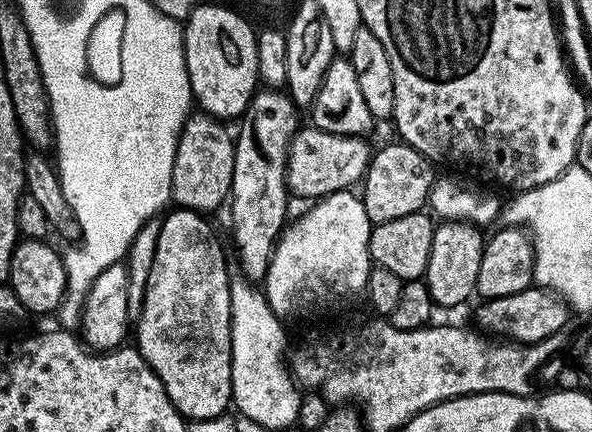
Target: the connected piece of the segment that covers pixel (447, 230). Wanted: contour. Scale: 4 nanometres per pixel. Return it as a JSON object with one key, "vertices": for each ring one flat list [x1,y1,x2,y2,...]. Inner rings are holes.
{"vertices":[[441,221,433,228,431,241,431,257,427,261,427,269,423,276,427,289,431,293,434,304,441,307,457,307,469,298,474,298,479,277,479,261,483,261,483,249,486,236,481,235,482,228,468,221]]}

